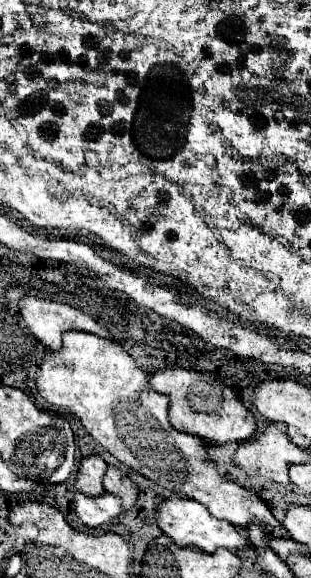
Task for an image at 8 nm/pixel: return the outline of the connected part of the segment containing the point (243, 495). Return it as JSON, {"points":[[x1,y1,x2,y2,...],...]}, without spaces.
{"points":[[83,331,63,333,63,349,61,351,45,351,43,361,41,361,37,375,35,375,35,383,37,383,39,395,49,405,53,405,57,409,73,411,81,419,81,423,89,431,89,435,93,439,97,439,113,457,117,457,129,469,139,471,153,483,161,485,173,493,179,493,181,497,189,497,189,499,203,503,217,519,225,519,225,521,239,525,239,527,245,527,251,521,265,523,269,529,281,527,281,523,273,517,271,509,253,491,233,485,233,483,219,477,215,463,205,461,205,441,201,437,181,433,171,427,171,423,167,419,167,409,169,409,167,397,155,393,149,387,147,373,137,367,133,357,127,353,127,349,119,341,107,341,107,339,95,337,93,333,83,333]]}

